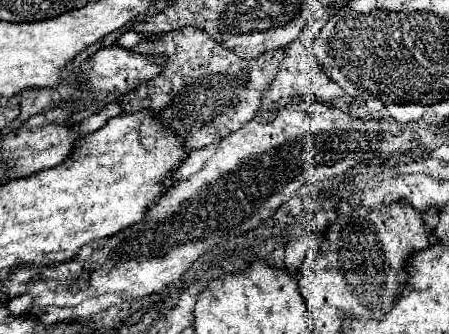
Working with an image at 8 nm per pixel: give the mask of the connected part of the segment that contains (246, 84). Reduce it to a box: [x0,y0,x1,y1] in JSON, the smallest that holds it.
[119,27,285,153]

